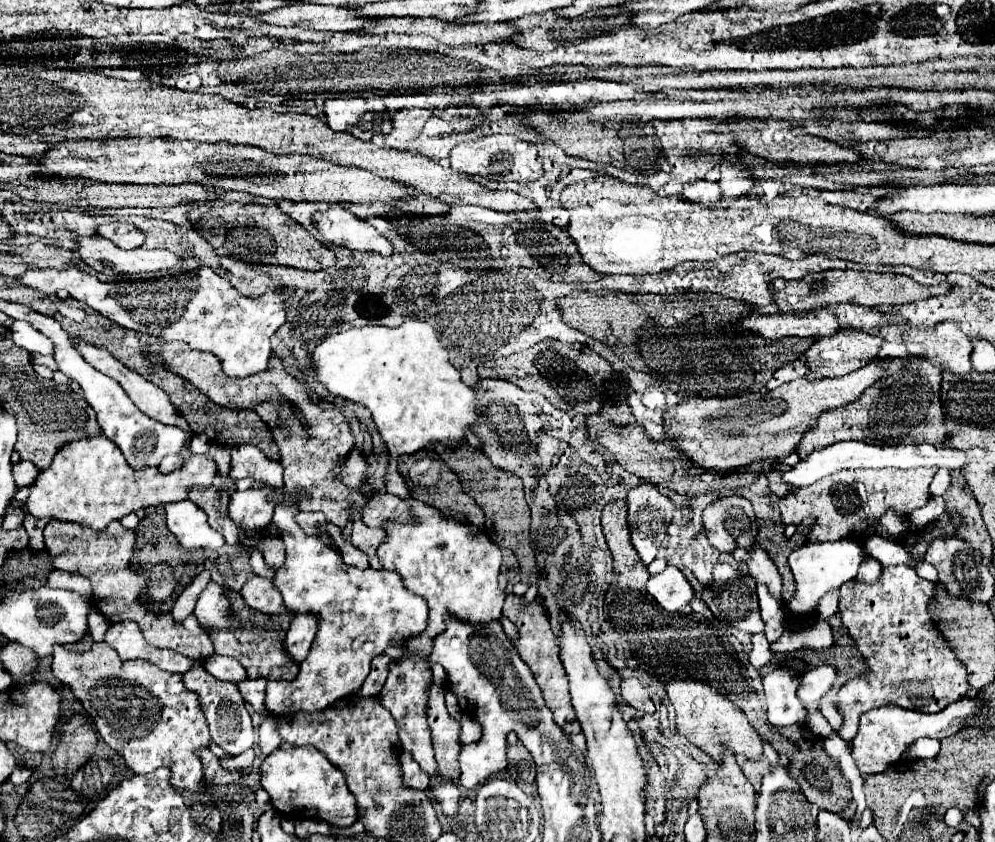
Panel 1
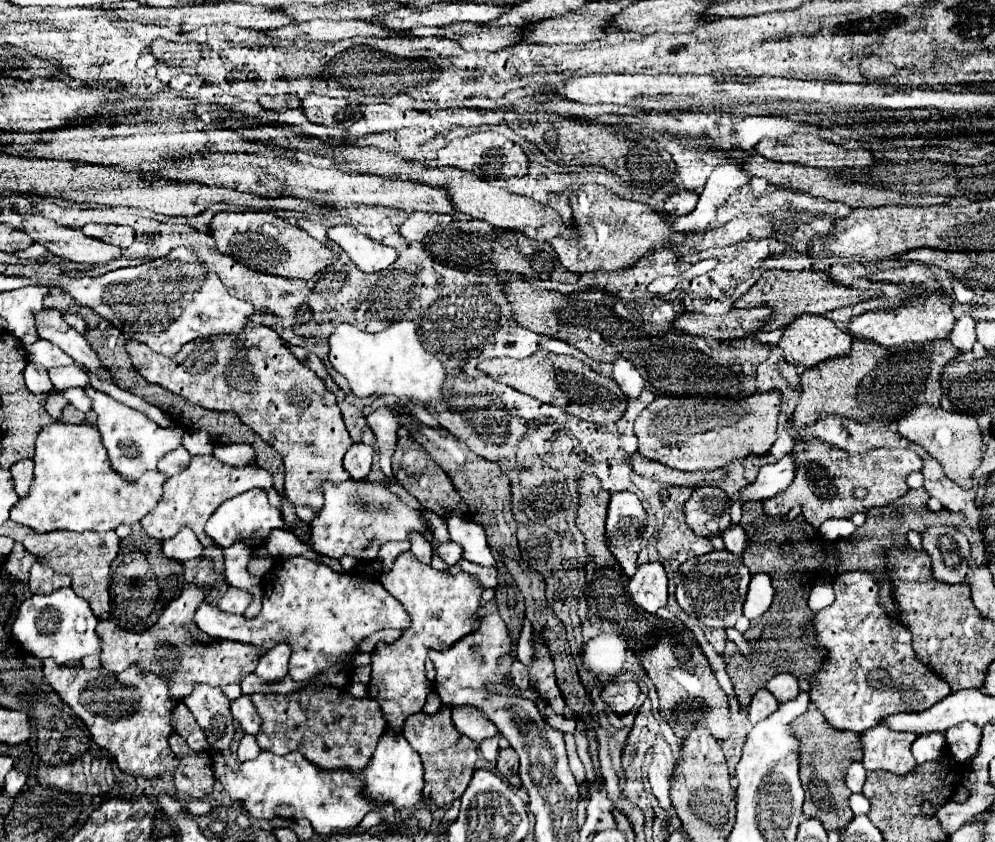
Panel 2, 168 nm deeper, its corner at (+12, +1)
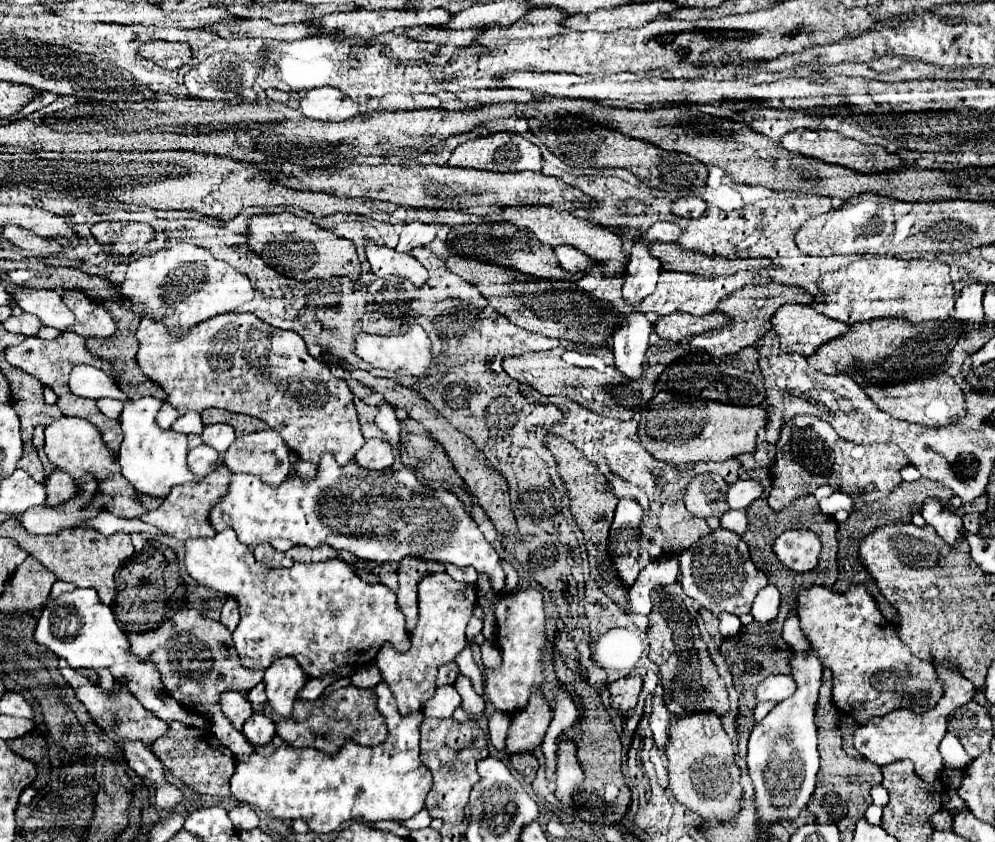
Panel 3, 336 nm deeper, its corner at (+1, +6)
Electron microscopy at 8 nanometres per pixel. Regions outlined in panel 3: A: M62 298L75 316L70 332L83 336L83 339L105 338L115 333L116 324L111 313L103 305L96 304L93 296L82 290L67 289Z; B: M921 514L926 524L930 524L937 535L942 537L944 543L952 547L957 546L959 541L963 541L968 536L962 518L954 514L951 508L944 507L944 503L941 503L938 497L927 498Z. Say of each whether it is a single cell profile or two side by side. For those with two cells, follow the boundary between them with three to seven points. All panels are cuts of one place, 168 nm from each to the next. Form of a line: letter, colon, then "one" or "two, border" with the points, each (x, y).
A: one
B: one

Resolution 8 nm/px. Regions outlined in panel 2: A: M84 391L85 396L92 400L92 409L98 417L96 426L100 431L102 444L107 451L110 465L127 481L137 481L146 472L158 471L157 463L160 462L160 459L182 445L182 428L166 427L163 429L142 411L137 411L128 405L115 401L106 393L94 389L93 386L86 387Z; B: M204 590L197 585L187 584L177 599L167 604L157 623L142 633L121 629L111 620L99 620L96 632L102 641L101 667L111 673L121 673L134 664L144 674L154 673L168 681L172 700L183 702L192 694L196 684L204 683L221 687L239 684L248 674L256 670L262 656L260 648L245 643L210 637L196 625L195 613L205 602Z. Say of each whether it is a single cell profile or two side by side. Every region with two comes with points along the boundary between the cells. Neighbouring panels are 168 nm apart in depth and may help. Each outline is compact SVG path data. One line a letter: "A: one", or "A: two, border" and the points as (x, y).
A: one
B: one

